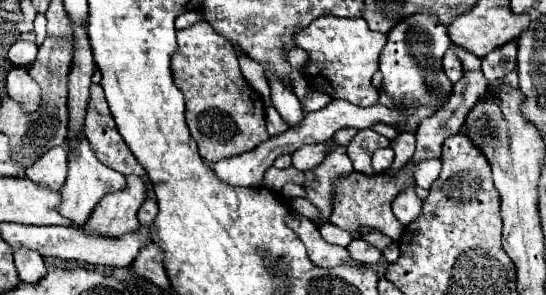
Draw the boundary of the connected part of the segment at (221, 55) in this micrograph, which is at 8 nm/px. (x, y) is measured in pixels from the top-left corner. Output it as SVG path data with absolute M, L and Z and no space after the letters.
M199 21L177 31L177 51L171 59L171 73L175 85L185 95L187 125L205 161L217 163L219 159L241 155L269 139L261 95L245 81L233 45L217 35L209 23Z

